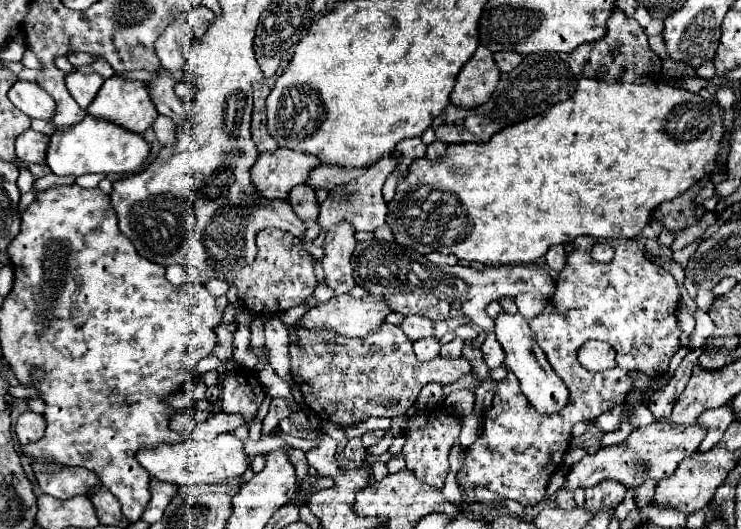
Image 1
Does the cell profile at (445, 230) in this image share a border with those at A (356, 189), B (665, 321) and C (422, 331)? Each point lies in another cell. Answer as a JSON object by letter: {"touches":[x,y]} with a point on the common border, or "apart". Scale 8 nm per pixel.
{"A":{"touches":[387,213]},"B":{"touches":[604,238]},"C":"apart"}

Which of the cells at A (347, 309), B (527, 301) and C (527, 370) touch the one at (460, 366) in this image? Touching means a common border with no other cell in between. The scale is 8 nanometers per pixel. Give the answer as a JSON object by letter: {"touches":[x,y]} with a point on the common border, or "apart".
{"A":{"touches":[358,336]},"B":"apart","C":"apart"}

